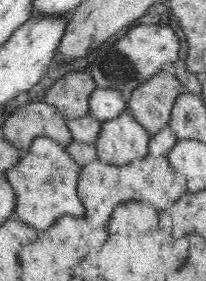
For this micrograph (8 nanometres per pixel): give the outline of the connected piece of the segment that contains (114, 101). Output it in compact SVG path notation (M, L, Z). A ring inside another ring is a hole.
M99 88L92 90L88 98L89 112L101 123L112 120L127 108L126 97L119 89Z

